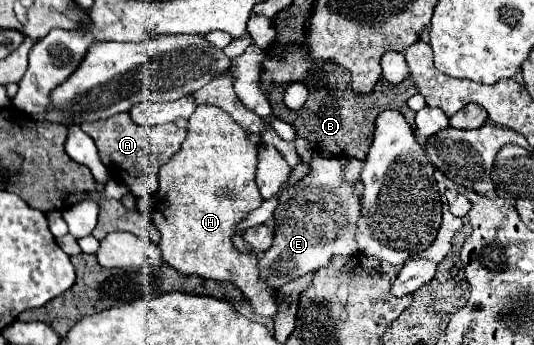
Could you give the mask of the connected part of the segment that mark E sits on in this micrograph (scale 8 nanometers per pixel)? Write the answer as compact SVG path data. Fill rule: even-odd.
M314 153L310 159L312 171L280 193L280 203L274 211L274 245L268 253L258 257L260 277L268 281L272 289L314 273L330 263L334 255L356 255L356 221L360 219L360 199L352 185L346 185L340 177L340 169L346 165L344 157Z

